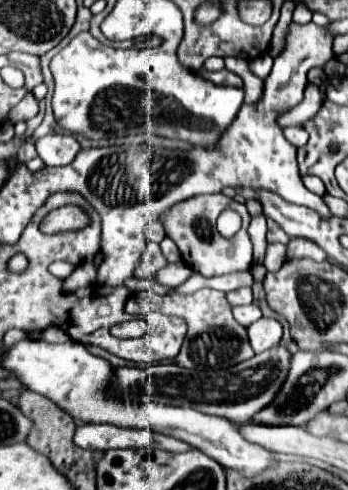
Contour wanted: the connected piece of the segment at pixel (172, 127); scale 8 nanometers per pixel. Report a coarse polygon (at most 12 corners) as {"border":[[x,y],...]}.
{"border":[[76,35],[54,55],[58,125],[210,149],[244,89],[160,47]]}

